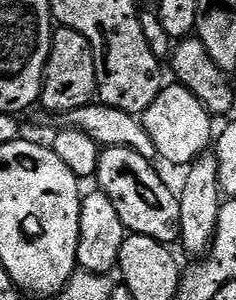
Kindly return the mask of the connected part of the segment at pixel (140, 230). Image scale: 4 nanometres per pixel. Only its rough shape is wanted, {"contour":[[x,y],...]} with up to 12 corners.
{"contour":[[127,146],[100,152],[94,180],[128,234],[179,241],[176,190]]}

